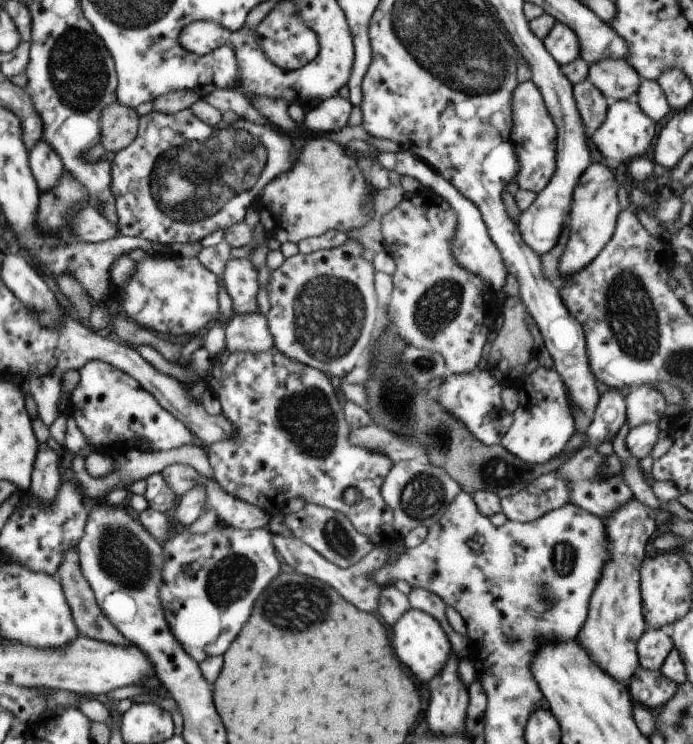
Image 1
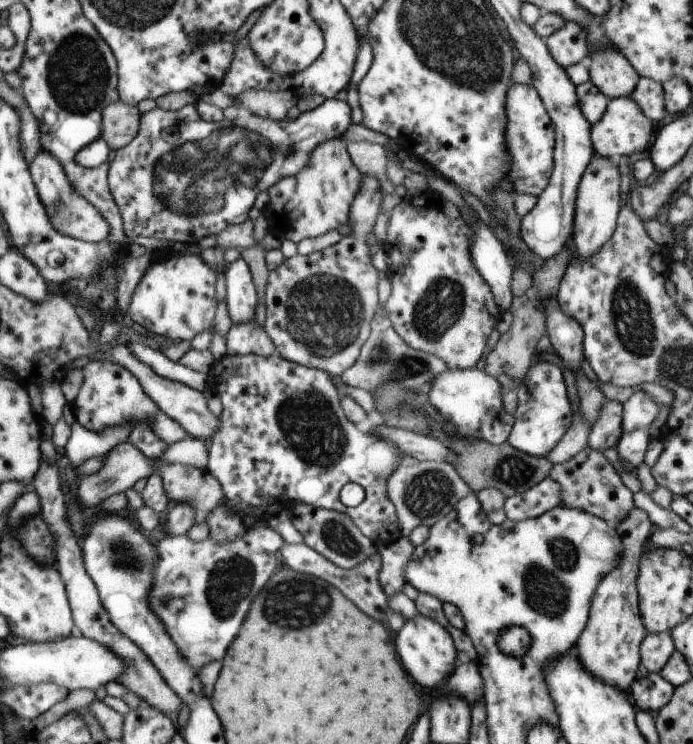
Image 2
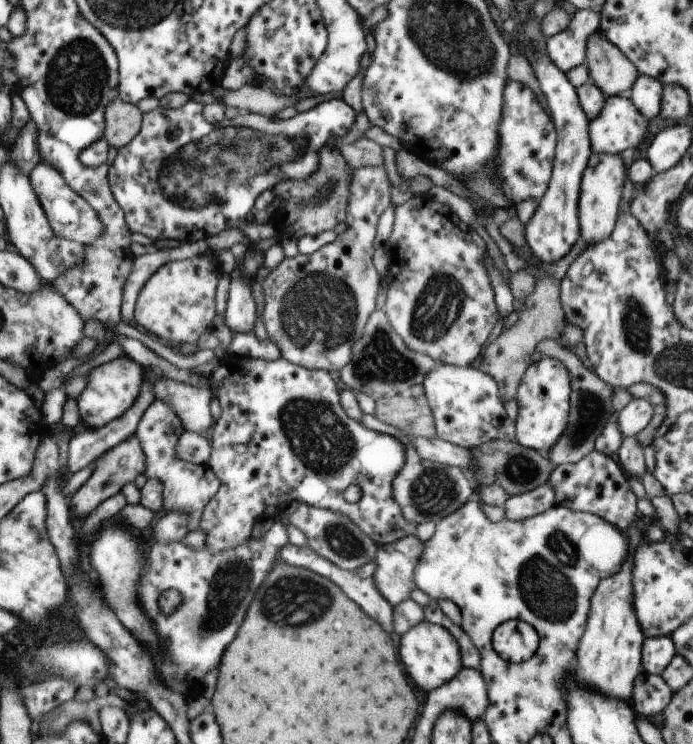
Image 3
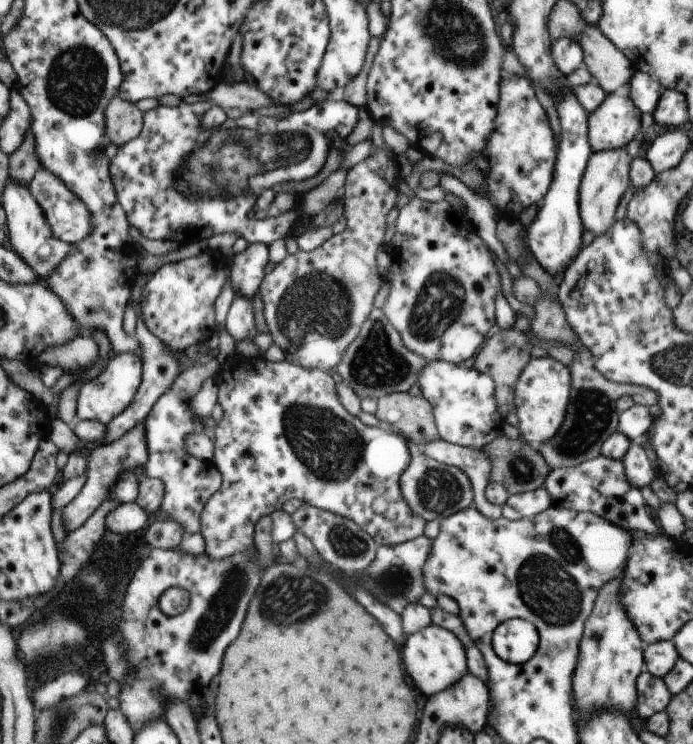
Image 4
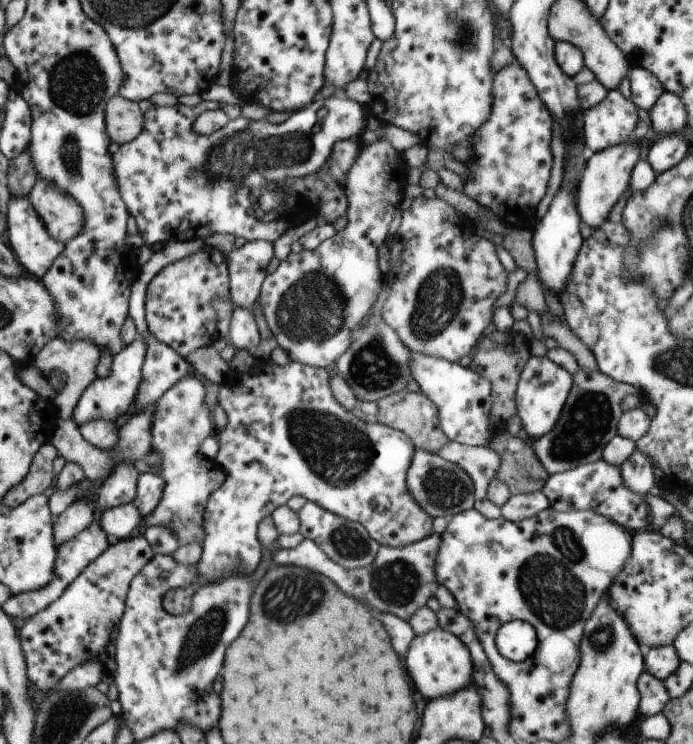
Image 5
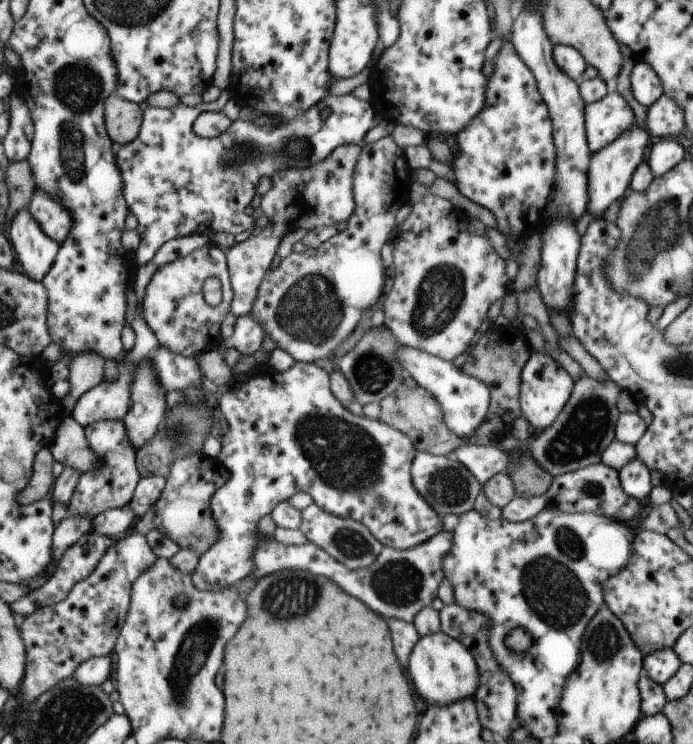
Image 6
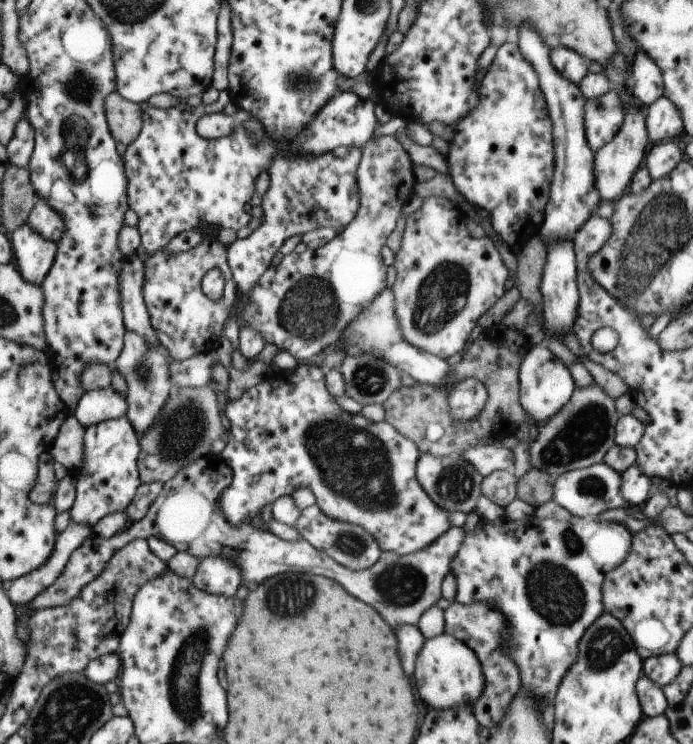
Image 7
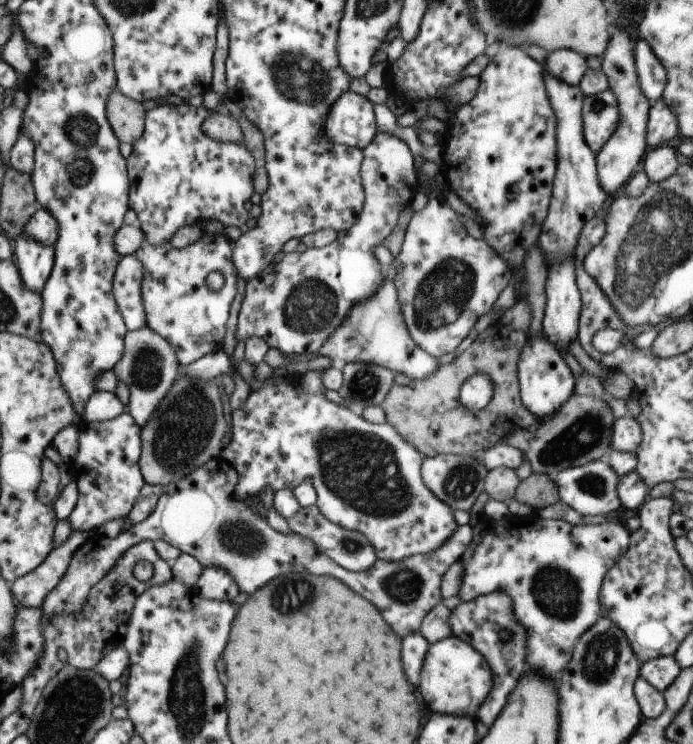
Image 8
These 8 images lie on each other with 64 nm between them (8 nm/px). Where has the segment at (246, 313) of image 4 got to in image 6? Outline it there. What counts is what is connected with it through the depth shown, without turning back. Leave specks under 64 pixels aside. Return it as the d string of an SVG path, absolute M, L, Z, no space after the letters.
M247 315L236 317L231 336L223 341L228 348L239 354L259 355L264 332L261 327Z

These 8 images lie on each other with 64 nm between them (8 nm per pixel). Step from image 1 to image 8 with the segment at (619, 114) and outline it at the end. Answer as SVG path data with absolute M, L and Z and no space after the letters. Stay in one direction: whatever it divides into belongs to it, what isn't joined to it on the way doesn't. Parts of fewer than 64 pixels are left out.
M607 88L603 92L582 98L582 135L585 144L591 152L596 153L600 151L600 148L607 142L611 134L613 134L618 123L618 118L617 101L611 89Z

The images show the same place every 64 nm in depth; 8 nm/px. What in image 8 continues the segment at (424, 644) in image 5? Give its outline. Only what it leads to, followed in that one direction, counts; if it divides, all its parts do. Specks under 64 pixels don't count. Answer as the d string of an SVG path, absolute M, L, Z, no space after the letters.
M453 636L429 645L426 656L417 688L429 710L453 716L467 714L467 718L476 721L473 716L488 698L491 688L491 672L483 656L465 641Z

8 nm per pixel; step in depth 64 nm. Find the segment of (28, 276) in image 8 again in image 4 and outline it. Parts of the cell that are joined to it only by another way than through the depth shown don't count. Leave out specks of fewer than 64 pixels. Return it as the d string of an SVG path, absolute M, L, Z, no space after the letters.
M8 178L4 185L1 200L4 202L4 212L8 216L8 247L29 265L29 268L36 273L38 280L44 280L46 276L52 274L53 268L64 259L70 244L52 236L48 221L45 220L40 205L32 197L31 190L27 185L14 183Z

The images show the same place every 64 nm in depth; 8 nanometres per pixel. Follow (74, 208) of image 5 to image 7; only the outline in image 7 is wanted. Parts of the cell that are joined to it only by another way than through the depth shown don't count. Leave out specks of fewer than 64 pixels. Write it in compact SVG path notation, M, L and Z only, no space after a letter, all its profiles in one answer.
M36 199L36 204L27 218L27 224L39 236L53 244L60 239L63 230L61 217L43 199Z

